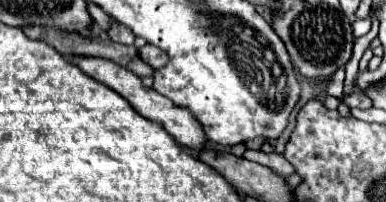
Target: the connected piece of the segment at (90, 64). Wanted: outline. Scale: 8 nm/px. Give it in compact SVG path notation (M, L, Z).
M70 55L66 57L68 61L72 61L74 65L78 65L86 75L94 77L96 81L104 83L106 87L114 89L118 95L122 95L142 117L154 121L154 123L160 123L164 127L164 131L168 131L180 145L192 149L194 153L198 153L202 147L204 147L204 131L200 127L200 123L182 107L176 107L168 97L156 93L152 87L144 87L142 79L138 75L134 75L132 71L128 71L126 67L120 67L118 63L110 61L110 59L102 59L102 57L86 57L86 55Z

